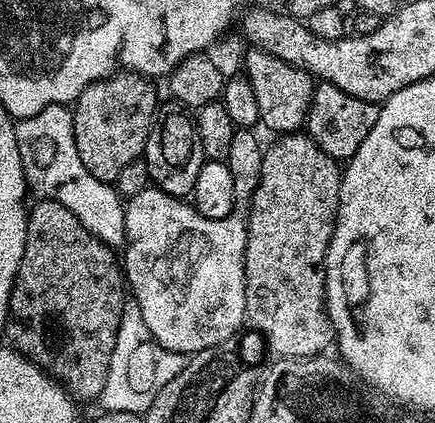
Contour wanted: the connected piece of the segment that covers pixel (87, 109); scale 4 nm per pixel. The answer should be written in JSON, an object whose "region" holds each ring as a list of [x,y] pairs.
{"region":[[[120,70],[90,83],[77,96],[72,110],[74,140],[78,144],[78,156],[82,156],[82,164],[86,164],[90,176],[115,183],[118,172],[122,172],[130,160],[143,155],[148,133],[158,117],[156,90],[151,85],[155,86],[143,74]]]}

